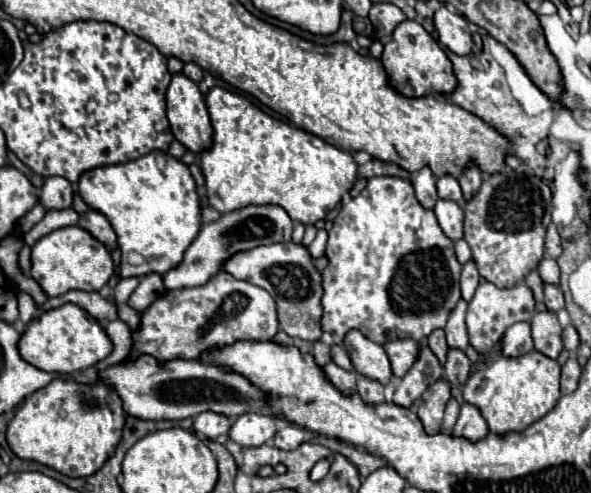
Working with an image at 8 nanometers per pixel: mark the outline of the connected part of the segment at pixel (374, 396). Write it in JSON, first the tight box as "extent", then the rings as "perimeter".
{"extent":[358,377,384,405],"perimeter":[[[360,377],[358,379],[358,395],[366,405],[380,405],[384,403],[384,387],[372,379]]]}

